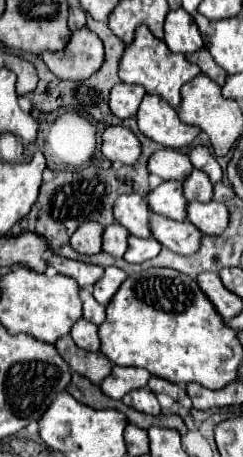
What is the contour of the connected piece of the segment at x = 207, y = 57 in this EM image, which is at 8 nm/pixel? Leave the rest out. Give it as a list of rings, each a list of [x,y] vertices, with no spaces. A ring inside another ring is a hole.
[[[199,49],[199,51],[191,53],[191,55],[187,55],[187,59],[189,59],[191,63],[199,65],[199,69],[201,69],[207,77],[211,77],[215,83],[219,83],[219,85],[225,83],[227,73],[223,73],[223,69],[219,69],[219,65],[215,65],[215,61],[213,61],[211,53],[207,53],[207,49]]]

